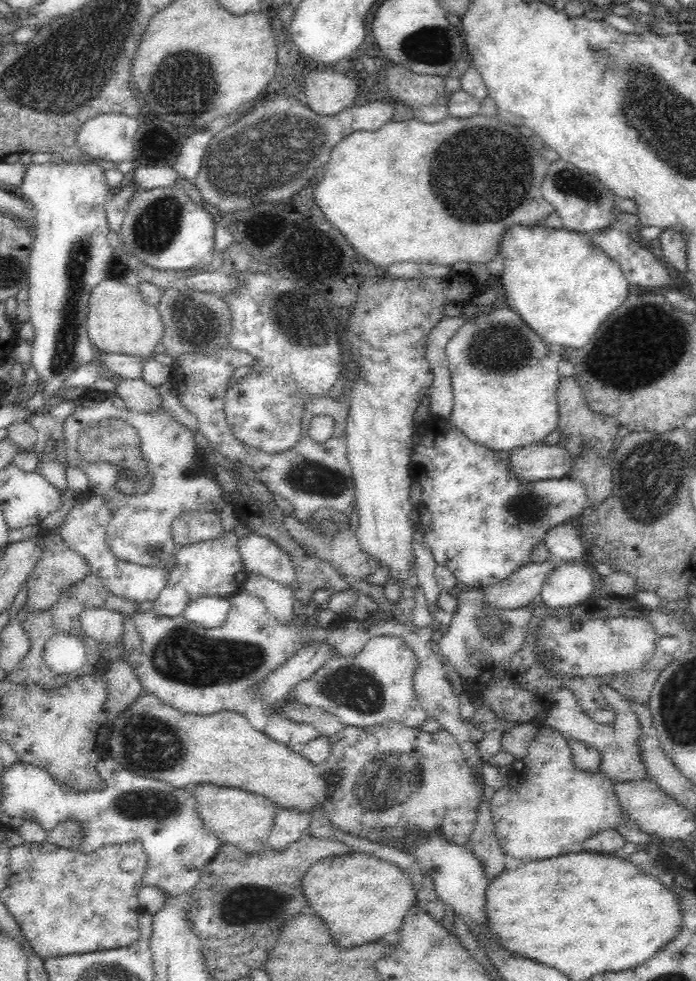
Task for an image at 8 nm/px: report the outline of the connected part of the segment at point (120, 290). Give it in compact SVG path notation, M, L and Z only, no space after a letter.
M106 278L90 292L87 314L87 332L93 347L105 354L138 356L150 360L155 355L156 345L164 335L164 324L159 310L144 302L137 281Z

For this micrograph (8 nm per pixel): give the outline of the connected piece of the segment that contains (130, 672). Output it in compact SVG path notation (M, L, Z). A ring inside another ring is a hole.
M118 659L116 662L112 661L108 665L108 672L103 674L103 679L107 684L107 701L105 702L105 708L107 708L107 717L110 718L111 721L117 718L118 712L125 711L140 694L144 693L141 680L135 676L135 670L127 660Z

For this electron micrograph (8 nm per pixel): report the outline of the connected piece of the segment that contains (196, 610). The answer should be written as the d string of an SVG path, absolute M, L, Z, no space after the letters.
M199 596L188 604L181 616L199 628L216 628L222 627L229 611L229 597Z

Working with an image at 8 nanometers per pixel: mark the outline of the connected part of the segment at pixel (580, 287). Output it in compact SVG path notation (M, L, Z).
M540 223L533 226L514 225L508 227L500 240L499 255L504 264L499 278L506 290L505 304L517 312L548 346L556 344L566 348L580 348L588 344L608 314L612 314L618 305L624 304L630 292L630 283L620 265L595 242L593 236L585 233L544 227Z

